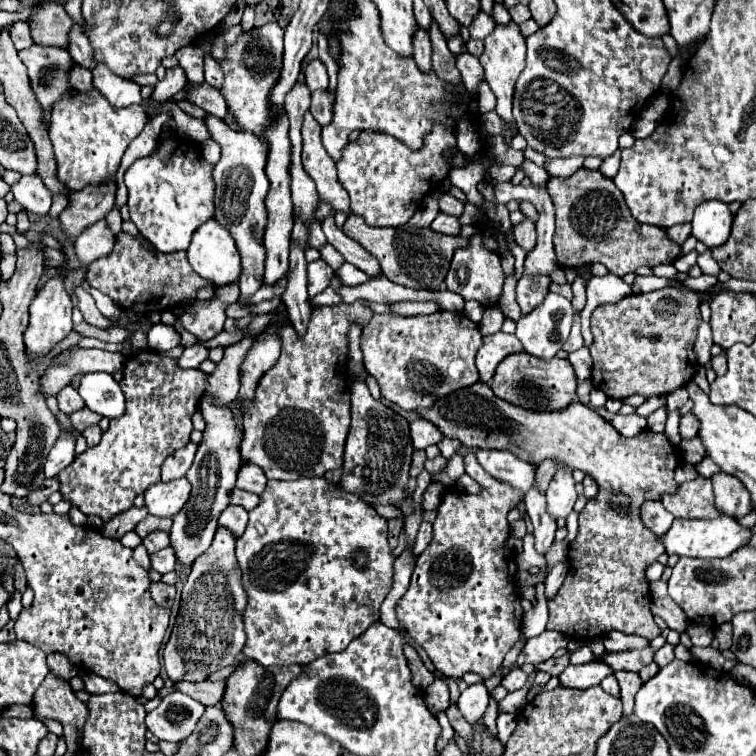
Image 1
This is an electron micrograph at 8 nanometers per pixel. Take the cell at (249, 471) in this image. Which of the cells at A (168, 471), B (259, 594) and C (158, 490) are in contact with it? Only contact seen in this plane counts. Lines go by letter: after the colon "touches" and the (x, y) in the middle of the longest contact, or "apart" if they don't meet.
A: apart
B: touches (264, 488)
C: apart

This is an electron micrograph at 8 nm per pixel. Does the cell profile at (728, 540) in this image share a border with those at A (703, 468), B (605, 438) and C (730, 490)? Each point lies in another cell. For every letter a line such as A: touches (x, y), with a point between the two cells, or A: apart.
A: apart
B: touches (663, 544)
C: touches (730, 516)

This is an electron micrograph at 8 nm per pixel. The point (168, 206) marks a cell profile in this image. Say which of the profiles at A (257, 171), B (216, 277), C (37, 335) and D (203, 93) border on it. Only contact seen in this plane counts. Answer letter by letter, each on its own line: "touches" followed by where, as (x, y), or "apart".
A: touches (214, 191)
B: touches (195, 231)
C: apart
D: apart

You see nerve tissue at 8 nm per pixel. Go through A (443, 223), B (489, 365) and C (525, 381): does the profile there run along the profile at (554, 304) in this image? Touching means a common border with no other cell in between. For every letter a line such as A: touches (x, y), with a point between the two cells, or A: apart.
A: apart
B: touches (519, 341)
C: touches (538, 356)

